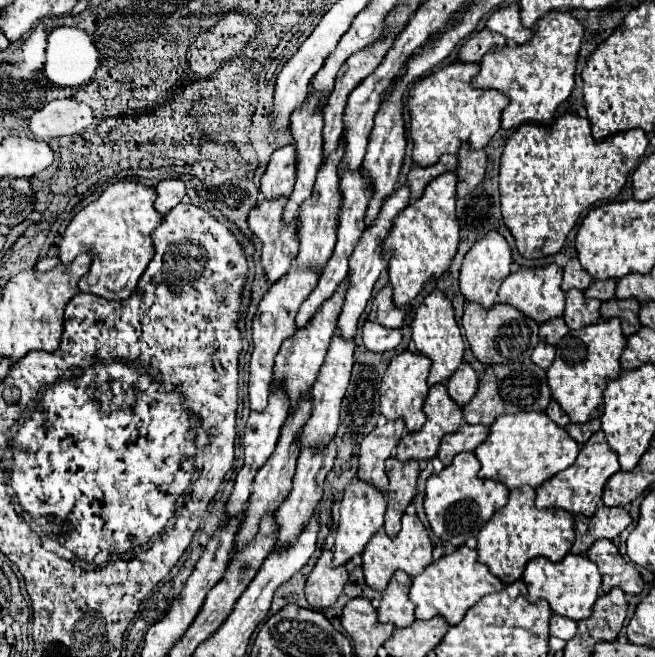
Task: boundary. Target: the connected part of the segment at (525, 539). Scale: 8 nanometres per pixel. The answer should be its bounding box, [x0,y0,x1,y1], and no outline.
[478,487,574,585]

